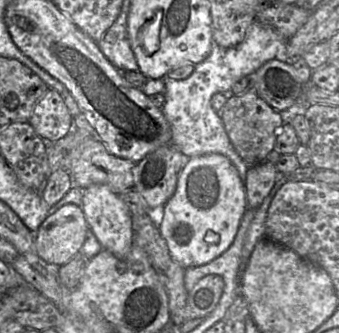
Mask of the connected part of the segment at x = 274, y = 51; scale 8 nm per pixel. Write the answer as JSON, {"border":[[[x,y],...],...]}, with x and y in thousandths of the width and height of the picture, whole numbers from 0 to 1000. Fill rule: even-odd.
{"border":[[[752,60],[732,81],[720,120],[702,135],[661,144],[631,129],[614,171],[575,192],[572,213],[555,234],[516,240],[484,231],[487,306],[475,330],[504,387],[501,432],[558,474],[625,459],[667,468],[696,502],[723,553],[737,498],[723,489],[684,435],[649,342],[634,336],[622,318],[622,294],[634,279],[681,273],[708,231],[740,228],[802,177],[814,174],[832,186],[867,177],[844,162],[844,123],[811,87]]]}

